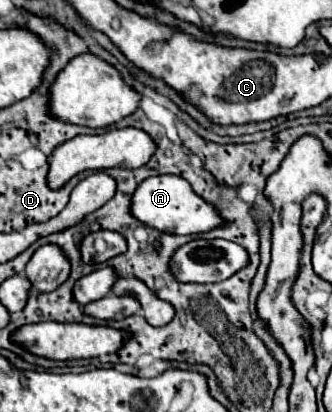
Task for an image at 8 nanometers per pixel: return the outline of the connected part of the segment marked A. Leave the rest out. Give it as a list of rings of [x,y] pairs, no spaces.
[[[173,174],[151,176],[143,180],[133,194],[131,214],[143,224],[167,234],[201,234],[227,224],[227,220],[211,202],[205,202],[201,196],[197,196],[185,178]]]

